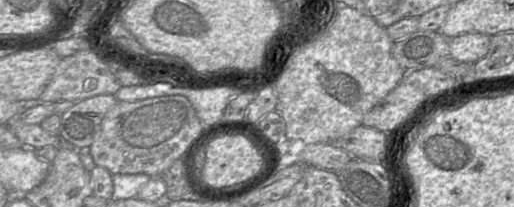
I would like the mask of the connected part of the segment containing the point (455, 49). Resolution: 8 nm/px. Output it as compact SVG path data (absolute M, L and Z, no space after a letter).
M465 33L450 39L450 56L465 63L476 63L486 57L490 36L482 33Z

